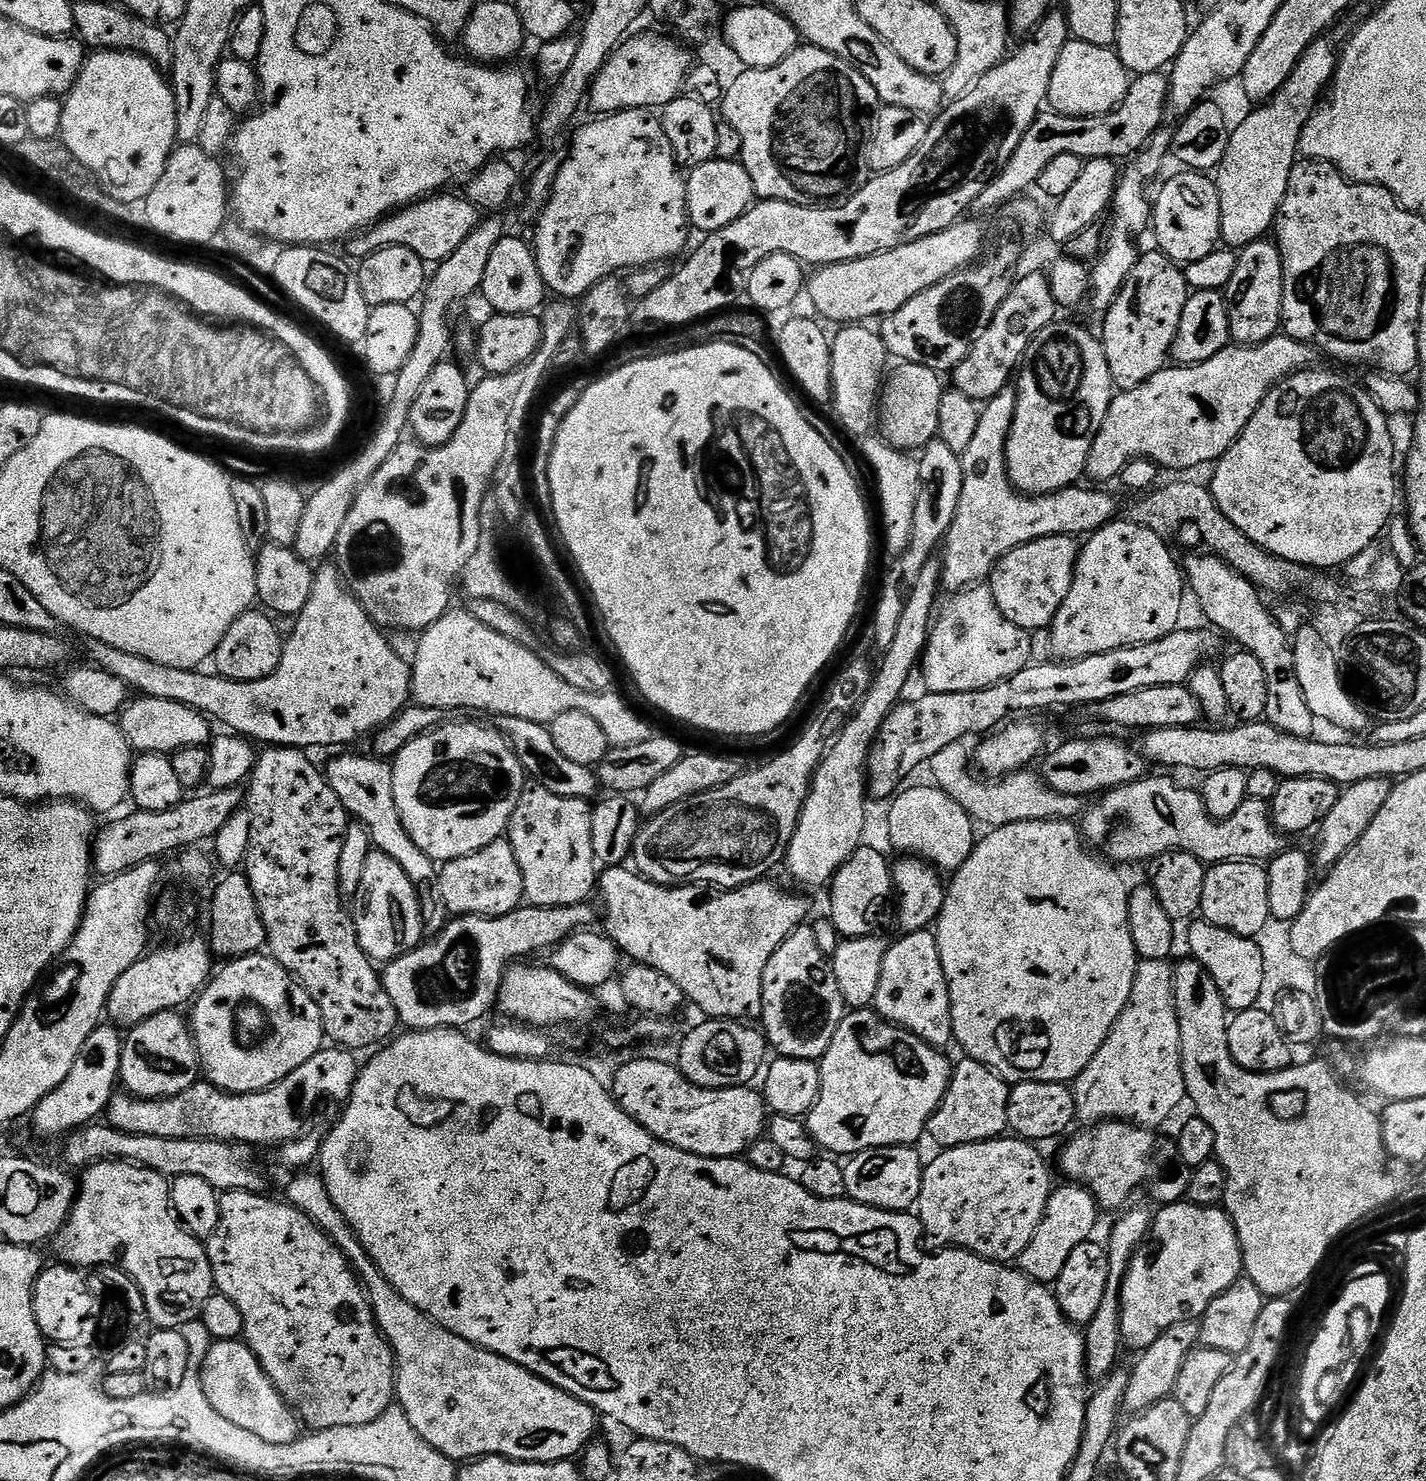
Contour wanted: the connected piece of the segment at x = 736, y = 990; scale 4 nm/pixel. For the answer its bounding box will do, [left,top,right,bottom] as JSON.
[598,866,808,1022]

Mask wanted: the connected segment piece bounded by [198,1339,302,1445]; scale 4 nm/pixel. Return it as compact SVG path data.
M241 1339L213 1341L201 1360L198 1375L210 1406L226 1421L274 1445L289 1445L299 1439L302 1430L299 1417L278 1394L277 1388L262 1370L257 1356Z

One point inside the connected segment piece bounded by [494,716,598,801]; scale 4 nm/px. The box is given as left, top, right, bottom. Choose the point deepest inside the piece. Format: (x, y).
(533, 744)

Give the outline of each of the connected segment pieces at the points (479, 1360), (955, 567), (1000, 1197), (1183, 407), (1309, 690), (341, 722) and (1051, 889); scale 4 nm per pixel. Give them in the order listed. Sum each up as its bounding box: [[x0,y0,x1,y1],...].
[[287,1174,598,1464],[942,387,1117,594],[918,1138,1054,1262],[1087,334,1318,482],[1293,624,1372,734],[87,567,412,750],[934,820,1138,1084]]

